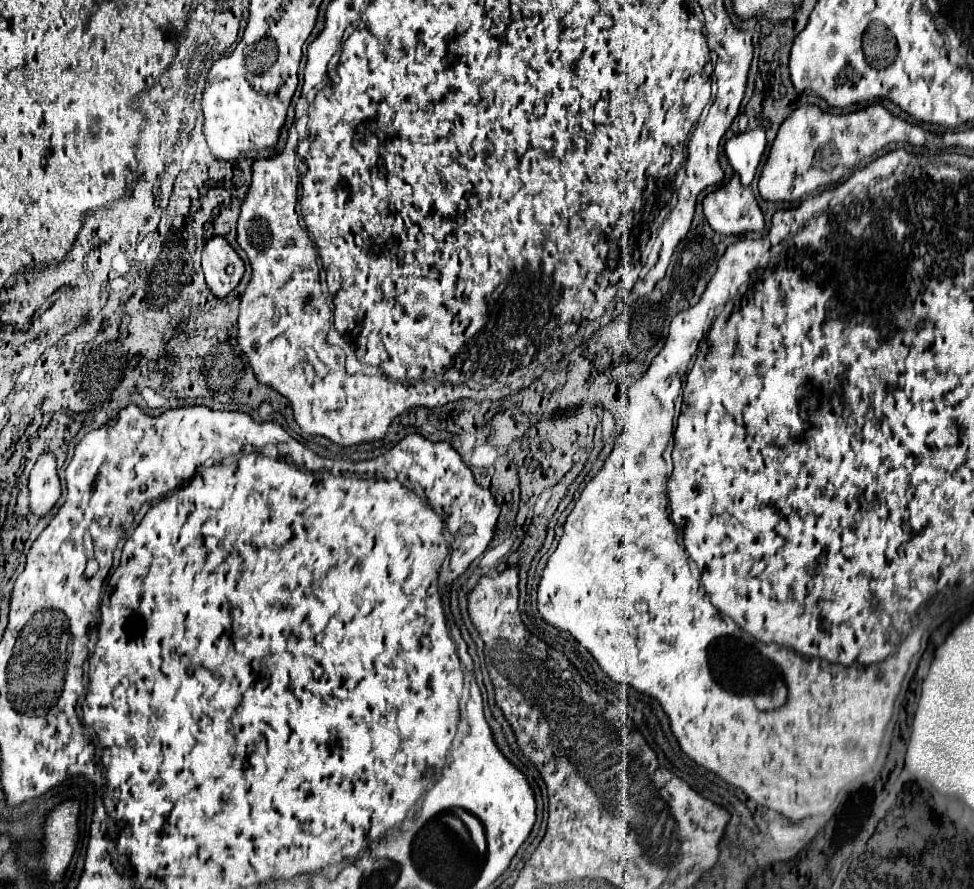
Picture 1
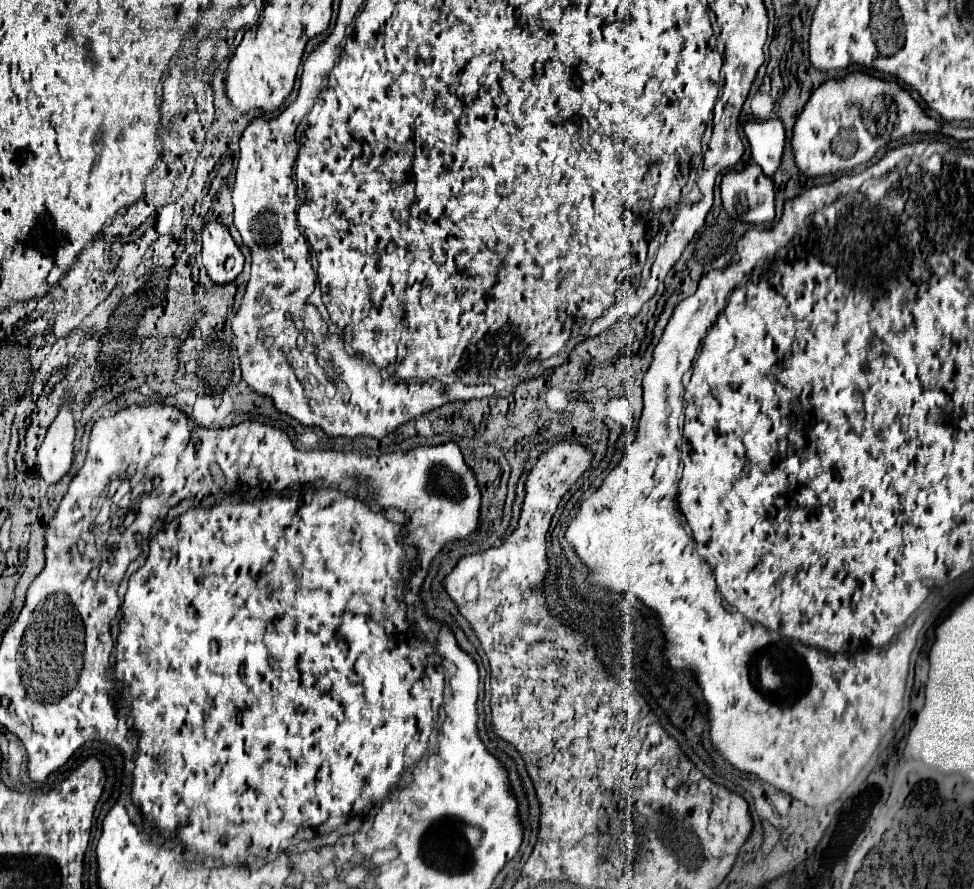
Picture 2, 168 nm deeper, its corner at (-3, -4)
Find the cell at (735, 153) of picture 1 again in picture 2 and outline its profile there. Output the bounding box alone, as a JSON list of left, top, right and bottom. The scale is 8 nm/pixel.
[745,118,787,176]

